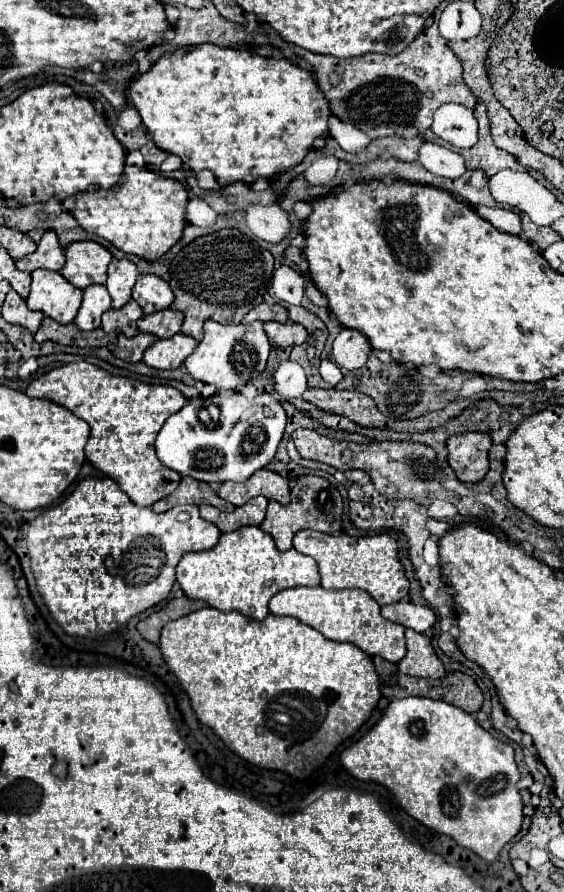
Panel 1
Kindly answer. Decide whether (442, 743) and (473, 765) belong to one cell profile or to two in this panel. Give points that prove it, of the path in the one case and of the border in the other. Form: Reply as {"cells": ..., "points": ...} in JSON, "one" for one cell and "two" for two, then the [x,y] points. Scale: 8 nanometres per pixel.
{"cells":"one","points":[[457,755]]}

